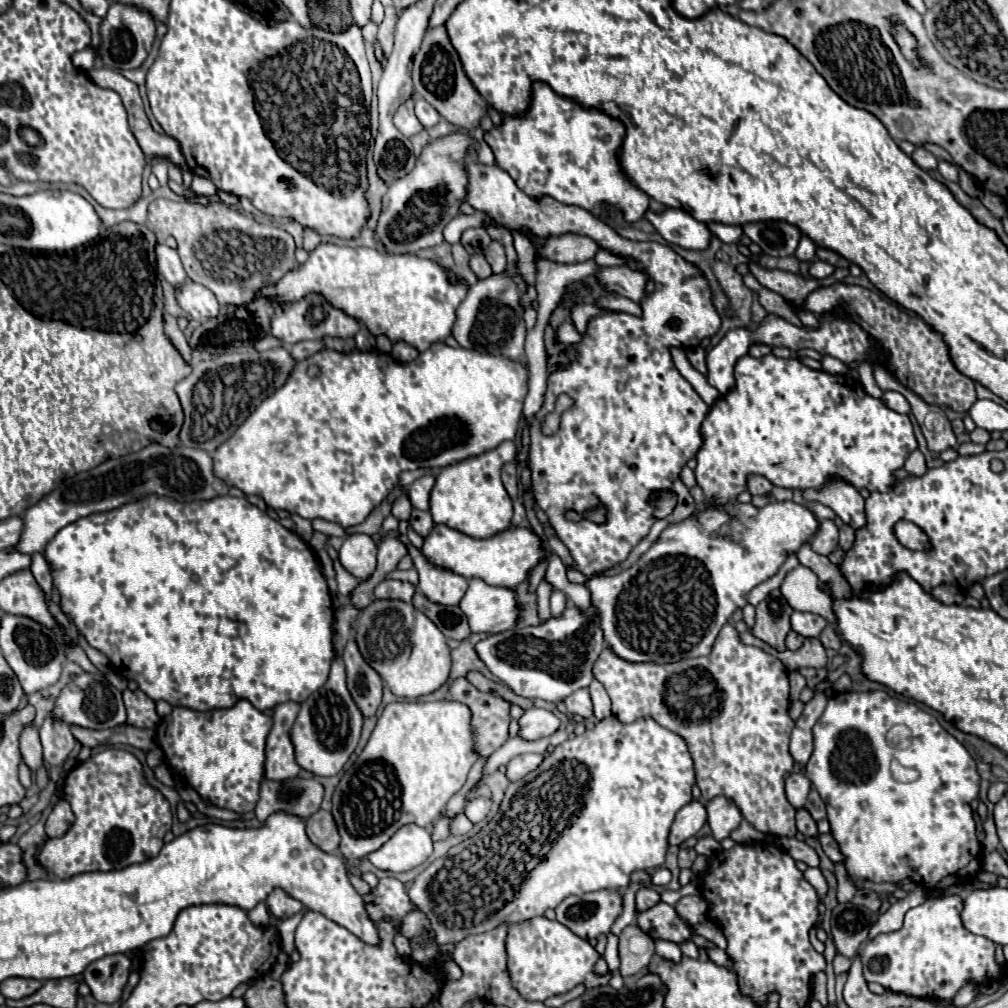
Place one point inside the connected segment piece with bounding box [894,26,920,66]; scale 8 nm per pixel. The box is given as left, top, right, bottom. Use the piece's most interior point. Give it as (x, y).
(903, 37)

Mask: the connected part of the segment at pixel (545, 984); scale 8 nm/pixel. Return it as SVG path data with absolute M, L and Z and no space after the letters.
M544 916L510 926L510 934L506 938L506 952L512 984L524 1000L542 1002L550 996L566 994L578 984L586 984L588 988L604 984L602 978L592 972L598 960L596 948L590 946L588 940L582 940L572 930L562 926L560 922L548 920Z

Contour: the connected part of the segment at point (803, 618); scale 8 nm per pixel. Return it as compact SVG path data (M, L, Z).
M794 612L792 614L792 630L796 630L798 634L810 638L810 636L818 636L824 628L826 628L826 620L810 614L810 612Z

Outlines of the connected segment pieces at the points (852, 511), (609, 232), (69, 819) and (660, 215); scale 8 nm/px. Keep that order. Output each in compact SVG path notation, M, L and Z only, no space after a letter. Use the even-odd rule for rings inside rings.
M828 482L820 490L802 490L802 496L806 502L822 502L830 506L844 524L852 526L854 530L860 530L864 526L864 498L860 492L846 484L846 482Z
M472 162L466 170L468 204L502 228L526 228L536 238L560 234L588 236L602 250L626 258L628 268L648 276L646 294L640 302L642 316L614 310L592 316L582 340L572 344L576 346L576 360L550 372L544 404L534 414L530 426L530 470L536 504L570 550L574 568L592 576L626 560L656 520L650 496L670 490L686 462L700 450L700 424L708 414L708 404L676 370L670 348L696 348L704 338L718 332L722 320L712 302L710 284L700 268L686 262L670 246L632 242L590 212L560 204L548 196L536 202L498 166ZM560 394L568 394L574 404L562 412L560 430L544 436L540 424L554 410ZM596 506L606 508L608 518L602 524L588 522L586 518L580 522L564 518L566 510L584 514L584 510L594 510Z
M58 800L58 804L52 808L52 812L44 824L44 830L46 830L48 838L62 838L70 830L72 822L74 822L74 814L70 810L70 804L64 800Z
M666 208L662 212L648 210L644 215L646 220L654 224L660 236L668 244L682 244L686 250L706 250L710 246L712 232L704 222L698 222L684 210Z

